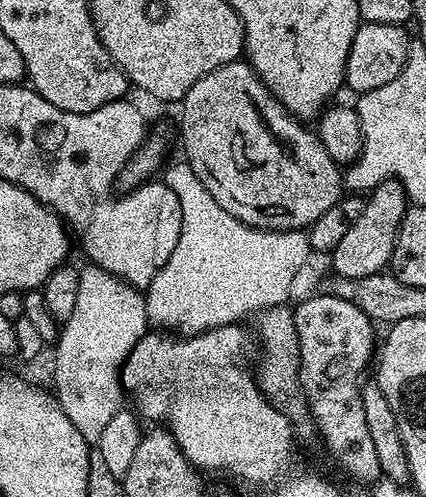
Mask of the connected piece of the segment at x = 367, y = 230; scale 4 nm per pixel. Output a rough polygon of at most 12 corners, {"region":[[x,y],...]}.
{"region":[[399,180],[370,189],[328,260],[368,278],[392,258],[407,207]]}

